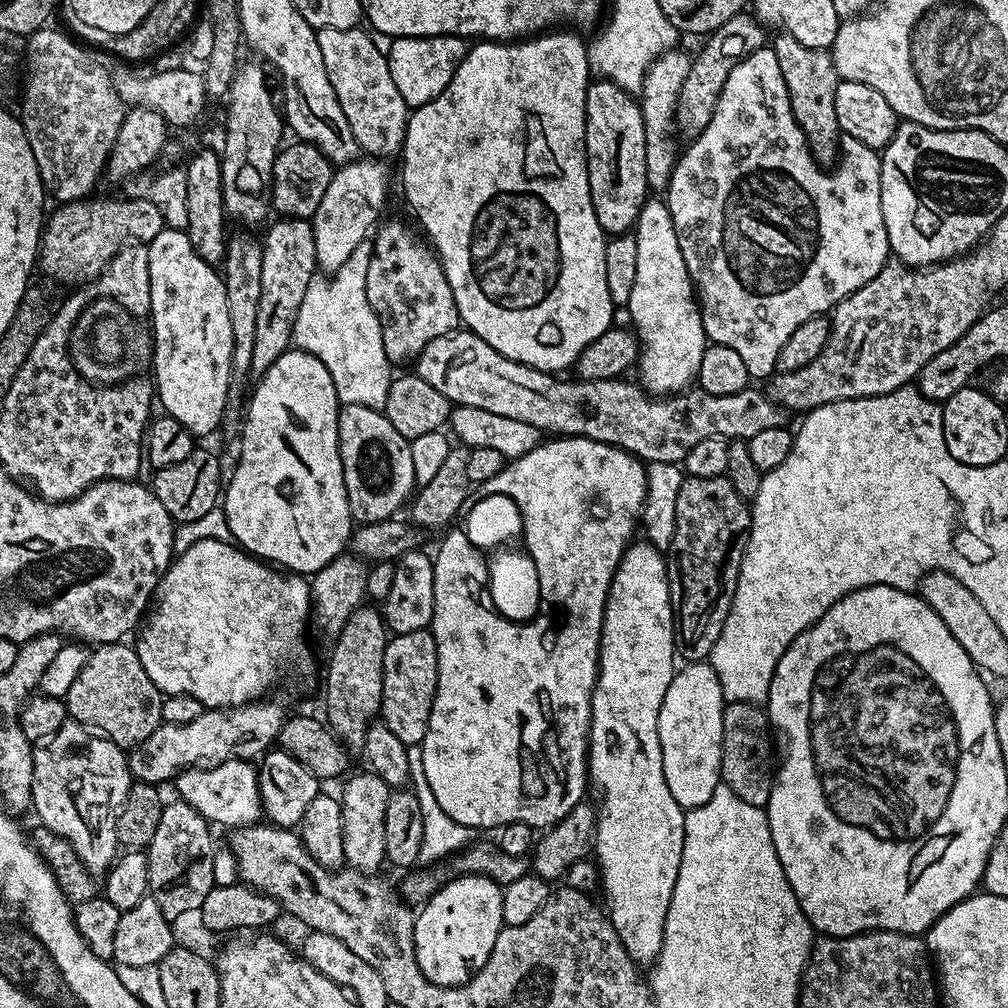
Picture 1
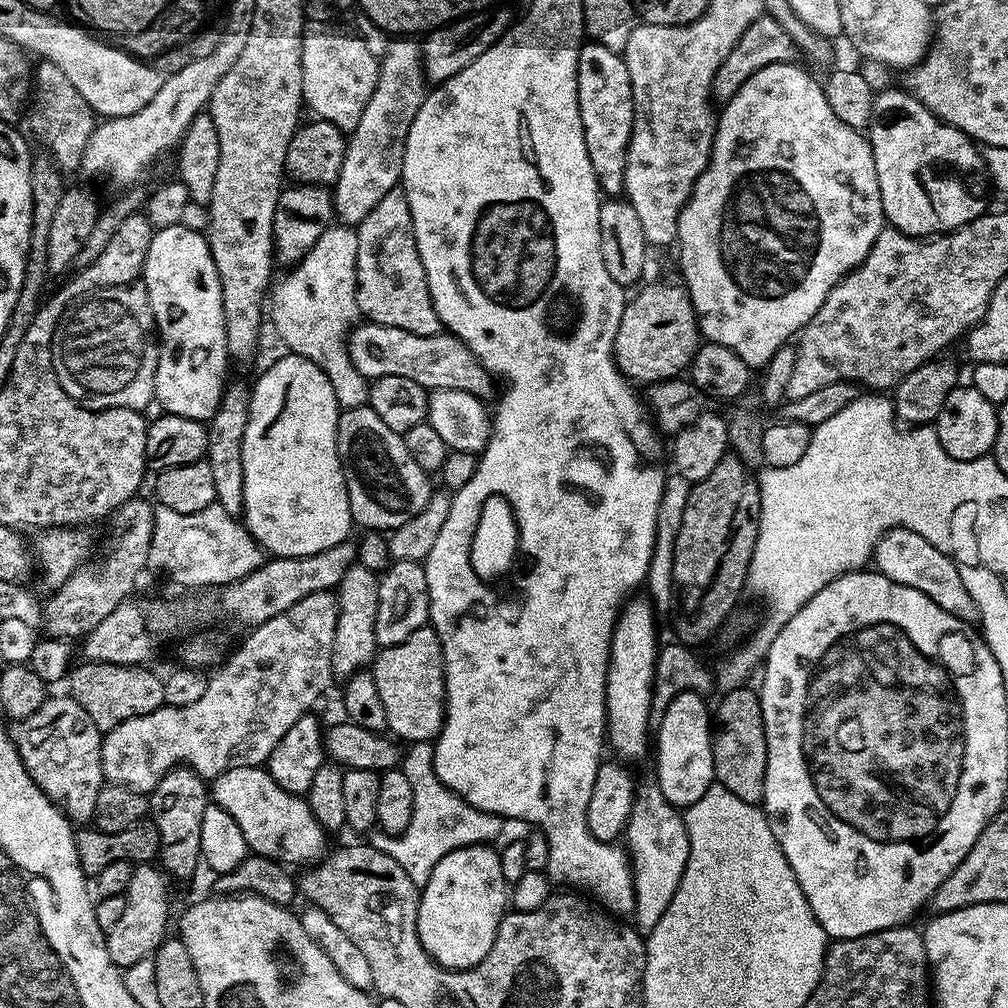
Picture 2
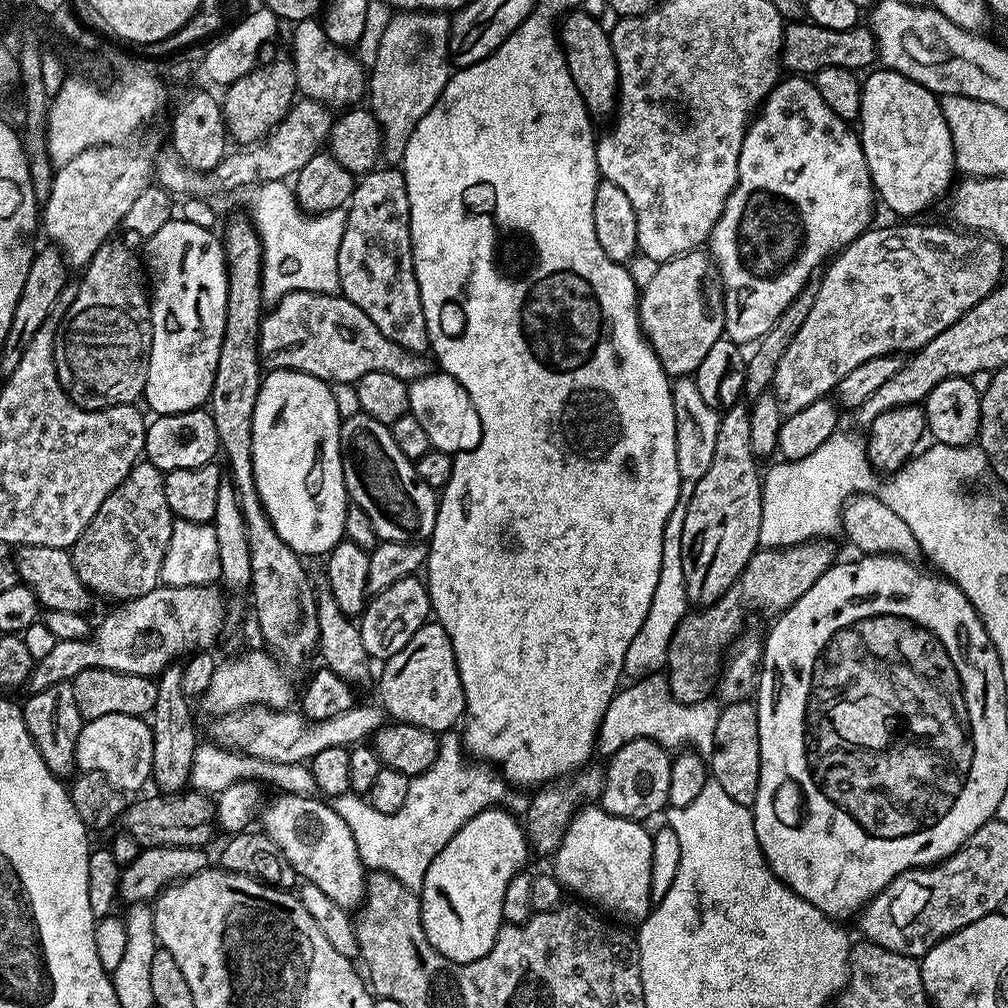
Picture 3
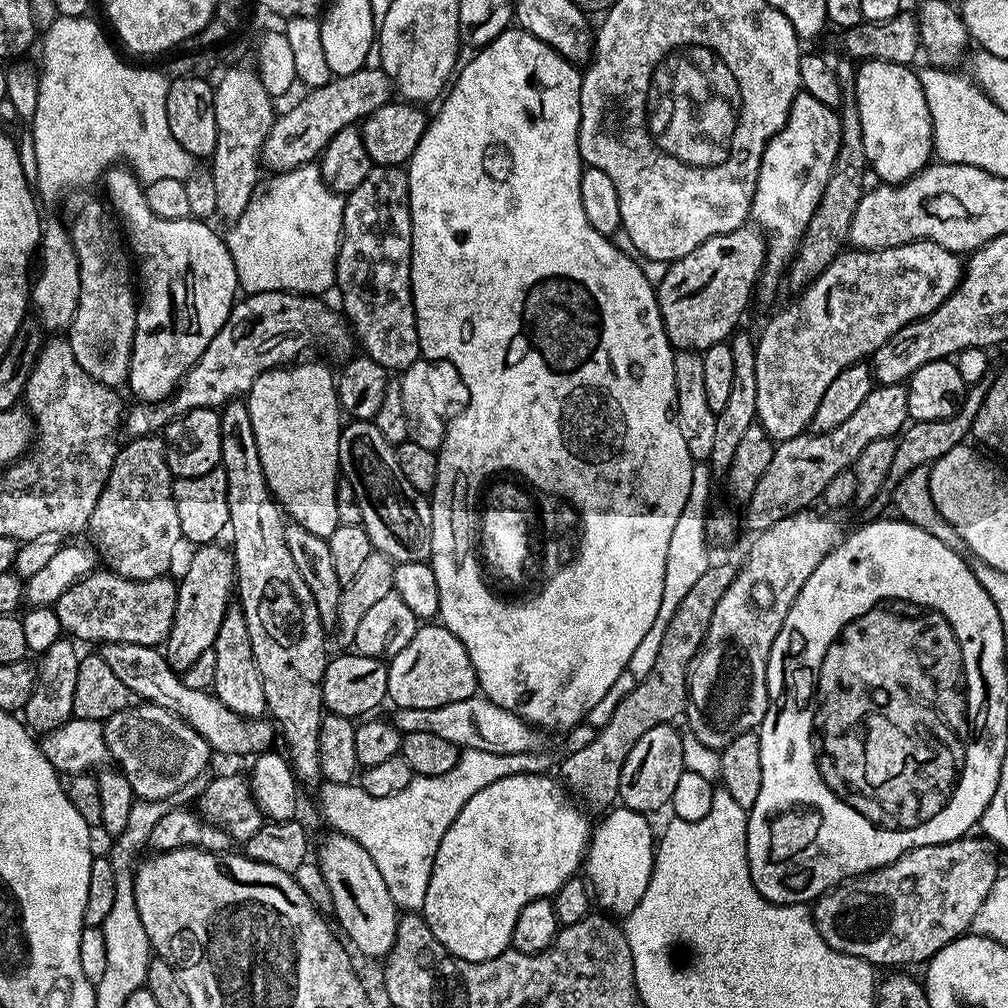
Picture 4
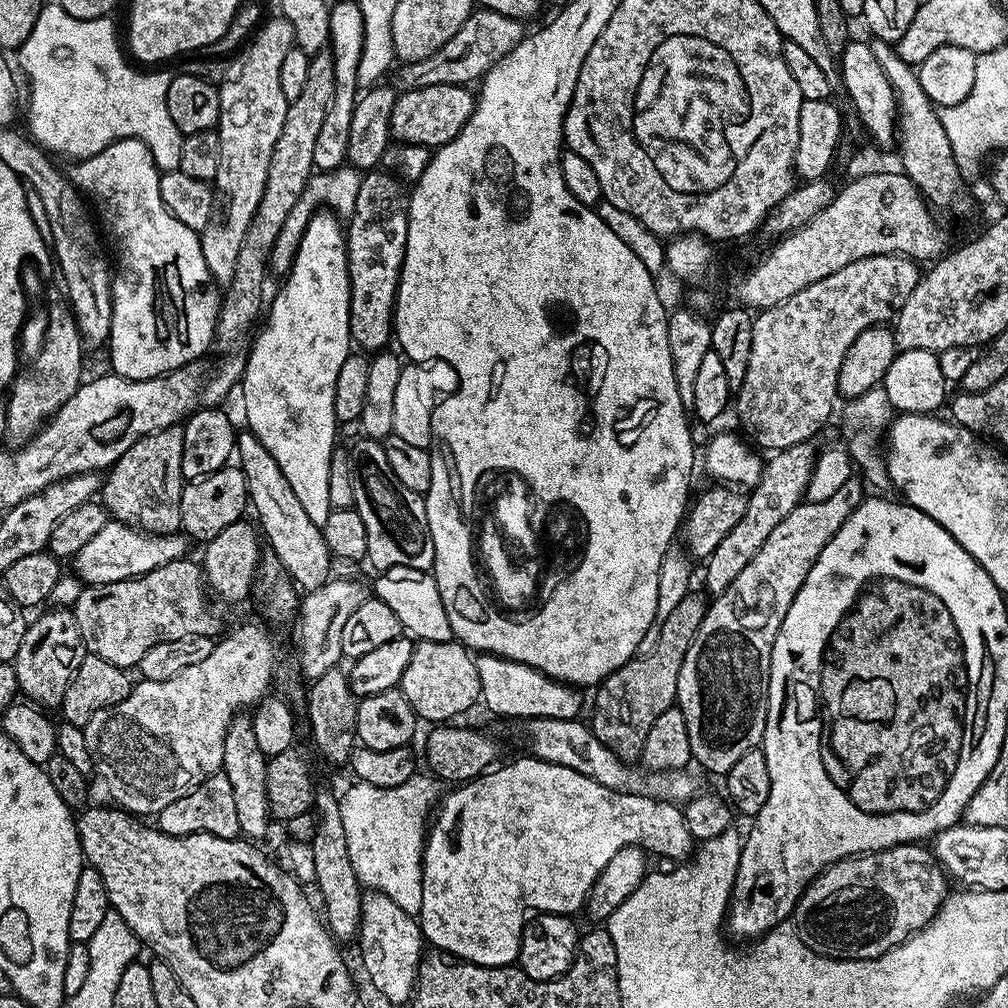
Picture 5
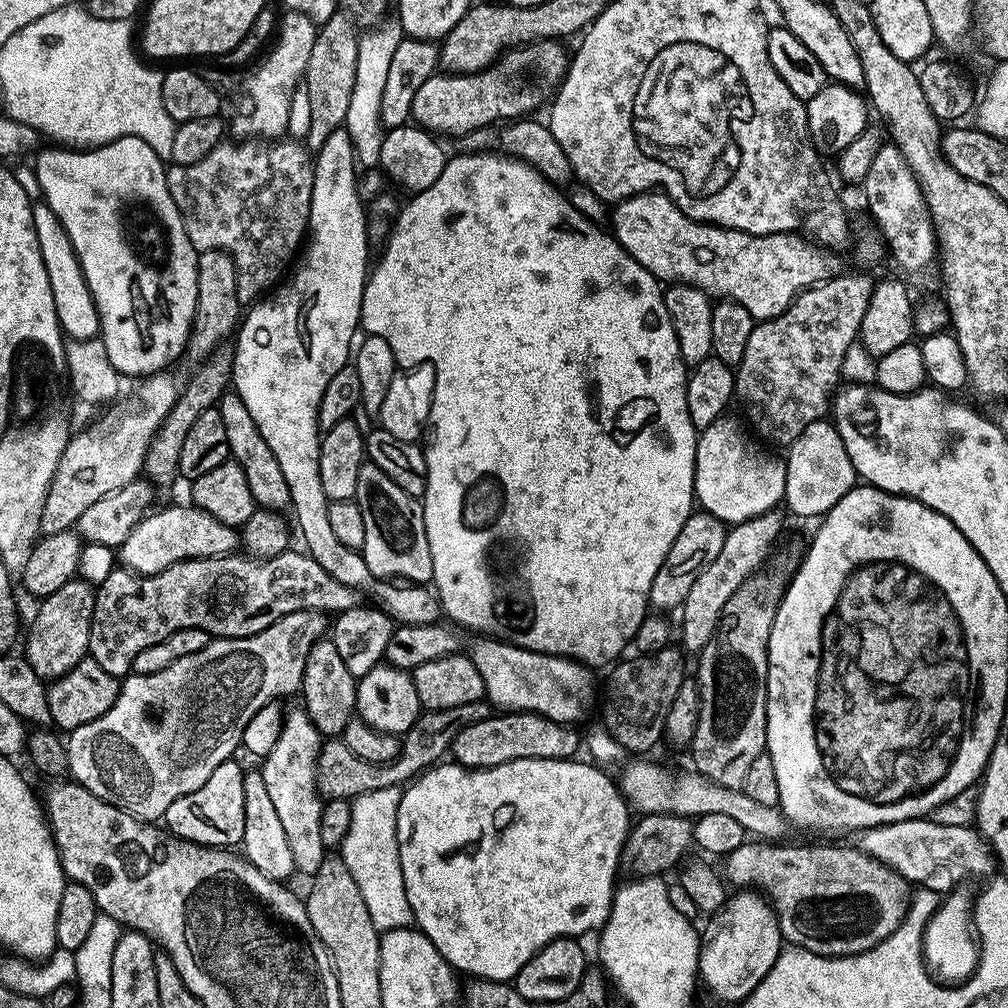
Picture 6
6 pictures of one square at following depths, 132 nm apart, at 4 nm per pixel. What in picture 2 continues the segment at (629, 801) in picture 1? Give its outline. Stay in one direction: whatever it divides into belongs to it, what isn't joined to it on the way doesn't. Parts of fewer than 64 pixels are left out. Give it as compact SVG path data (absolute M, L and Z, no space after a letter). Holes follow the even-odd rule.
M632 598L620 610L616 629L612 635L612 649L608 655L608 685L606 686L606 740L625 761L640 760L650 752L648 719L653 719L652 691L655 678L656 657L656 615L657 609L651 599ZM655 782L641 783L637 787L636 801L632 807L626 829L627 840L626 851L630 857L632 881L636 891L634 924L641 933L647 934L654 926L658 926L658 918L662 918L662 914L666 914L666 906L670 906L670 898L674 898L674 890L678 890L678 882L686 870L686 862L688 861L688 831L684 825L683 815L668 803L659 784Z

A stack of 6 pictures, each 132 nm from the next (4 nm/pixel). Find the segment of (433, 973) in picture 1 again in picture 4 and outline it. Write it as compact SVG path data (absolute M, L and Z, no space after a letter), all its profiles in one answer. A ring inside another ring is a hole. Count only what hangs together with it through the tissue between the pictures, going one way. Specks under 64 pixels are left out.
M545 775L502 777L474 794L446 830L436 851L432 877L422 909L423 923L452 956L475 964L498 958L509 951L514 922L532 900L555 897L566 881L573 879L581 867L590 839L588 820L564 800L565 789Z

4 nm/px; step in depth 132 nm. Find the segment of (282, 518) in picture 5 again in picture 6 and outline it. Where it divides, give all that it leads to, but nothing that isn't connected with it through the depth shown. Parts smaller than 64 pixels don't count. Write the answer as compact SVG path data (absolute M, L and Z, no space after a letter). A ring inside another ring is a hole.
M229 390L221 396L218 407L222 414L222 427L226 430L228 455L238 466L242 466L250 494L254 494L261 509L283 513L292 503L290 486L286 486L286 477L282 475L282 466L278 466L278 458L274 458L274 450L270 450L270 446L266 446L266 438L258 434L258 426L254 426L254 418L250 418L246 402L242 402L235 390Z

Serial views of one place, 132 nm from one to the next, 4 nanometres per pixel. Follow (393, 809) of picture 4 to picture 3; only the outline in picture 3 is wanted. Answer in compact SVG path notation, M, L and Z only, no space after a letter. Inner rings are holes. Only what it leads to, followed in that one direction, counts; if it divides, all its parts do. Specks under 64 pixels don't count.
M448 729L437 737L434 762L410 782L405 805L394 814L379 813L352 792L335 796L330 803L350 827L365 869L388 872L415 892L422 889L430 862L470 818L492 807L503 808L517 818L528 813L529 793L509 784L489 765L468 761L457 729ZM201 743L197 745L194 754L194 762L191 764L191 778L189 785L195 790L208 796L216 796L223 790L239 781L259 782L267 786L276 786L281 793L298 794L299 796L313 796L317 793L313 772L307 763L282 763L241 752L225 749L215 743Z

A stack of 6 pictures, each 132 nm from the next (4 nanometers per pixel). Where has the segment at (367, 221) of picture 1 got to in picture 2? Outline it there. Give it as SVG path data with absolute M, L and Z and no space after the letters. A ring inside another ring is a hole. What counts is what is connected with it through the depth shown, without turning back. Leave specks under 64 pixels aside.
M396 38L389 43L386 54L380 60L378 86L374 88L374 94L366 104L358 126L347 137L346 158L342 158L342 174L338 174L334 185L334 212L339 219L340 216L344 219L341 221L345 225L359 226L366 214L370 214L370 210L374 210L374 206L382 200L383 195L401 183L404 175L406 138L410 134L414 114L418 114L426 95L424 66L420 63L420 44L412 40L415 39Z

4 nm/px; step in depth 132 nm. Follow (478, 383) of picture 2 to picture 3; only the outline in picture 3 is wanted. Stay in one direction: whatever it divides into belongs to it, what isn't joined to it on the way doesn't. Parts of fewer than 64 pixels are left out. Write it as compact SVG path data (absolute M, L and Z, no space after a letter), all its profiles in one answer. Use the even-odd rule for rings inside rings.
M291 292L269 307L260 322L260 362L265 369L305 372L333 385L355 385L362 374L374 374L374 370L411 382L428 375L427 359L386 338L343 294Z

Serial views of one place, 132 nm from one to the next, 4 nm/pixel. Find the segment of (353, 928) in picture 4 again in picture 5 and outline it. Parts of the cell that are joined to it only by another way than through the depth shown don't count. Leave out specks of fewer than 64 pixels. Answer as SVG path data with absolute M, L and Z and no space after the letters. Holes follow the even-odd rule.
M365 891L360 898L359 963L364 966L377 992L395 1006L407 1005L416 988L420 958L426 951L426 941L417 917L406 914L381 892Z

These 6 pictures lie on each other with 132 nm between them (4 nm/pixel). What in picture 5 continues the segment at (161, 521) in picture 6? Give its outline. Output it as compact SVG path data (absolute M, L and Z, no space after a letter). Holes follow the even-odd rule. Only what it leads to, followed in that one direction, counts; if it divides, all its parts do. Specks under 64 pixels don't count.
M109 519L108 524L102 526L102 530L98 530L98 534L94 534L94 538L90 538L90 542L82 546L82 550L78 550L74 558L74 565L76 564L74 572L85 585L122 582L132 576L141 576L150 570L158 570L158 566L166 566L166 562L185 559L189 555L188 544L190 545L189 537L183 534L156 536L152 532L141 532L139 528L131 528L121 520Z

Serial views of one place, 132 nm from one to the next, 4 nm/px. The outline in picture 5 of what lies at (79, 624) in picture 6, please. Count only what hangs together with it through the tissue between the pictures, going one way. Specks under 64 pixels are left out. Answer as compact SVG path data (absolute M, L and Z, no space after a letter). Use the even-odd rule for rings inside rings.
M52 608L42 616L27 625L27 630L20 643L18 654L12 661L15 670L17 689L27 699L43 709L57 709L66 688L72 681L78 667L88 655L87 648L82 642L78 631L77 620L66 608Z

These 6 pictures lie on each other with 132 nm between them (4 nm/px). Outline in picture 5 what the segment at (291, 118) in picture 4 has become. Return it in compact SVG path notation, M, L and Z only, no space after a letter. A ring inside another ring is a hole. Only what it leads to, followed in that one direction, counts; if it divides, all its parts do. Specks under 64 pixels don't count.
M483 8L475 9L466 22L459 27L457 34L450 38L429 58L419 59L414 63L403 63L395 71L392 81L396 90L409 92L424 86L436 85L471 85L483 79L485 73L509 53L526 35L525 23L508 15Z

